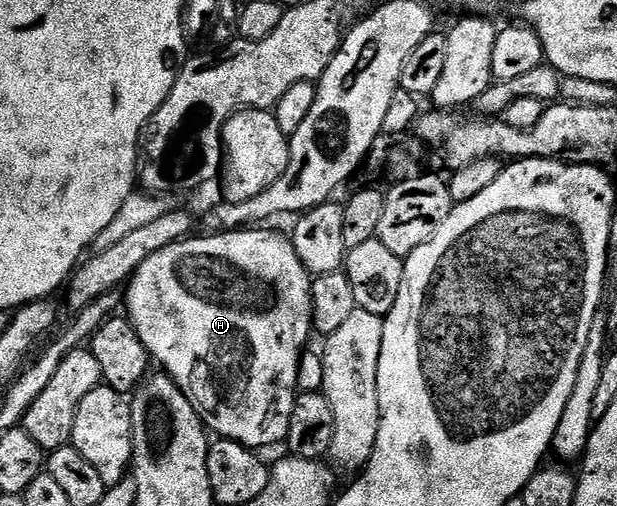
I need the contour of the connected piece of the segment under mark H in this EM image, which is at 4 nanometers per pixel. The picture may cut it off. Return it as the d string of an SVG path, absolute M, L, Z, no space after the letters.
M245 228L242 230L229 230L227 232L212 232L208 238L196 238L189 236L183 242L175 242L162 252L154 252L133 272L127 283L128 298L126 294L126 317L132 324L138 340L148 350L148 357L153 363L156 362L161 371L173 378L178 388L190 400L190 404L200 413L200 419L204 421L205 427L213 435L229 438L235 442L241 442L244 446L261 448L260 446L272 446L275 442L283 443L288 437L290 428L290 412L294 412L296 403L300 357L304 354L308 345L308 337L313 337L312 329L312 279L313 275L298 260L298 252L294 252L291 237L275 234L268 228Z

